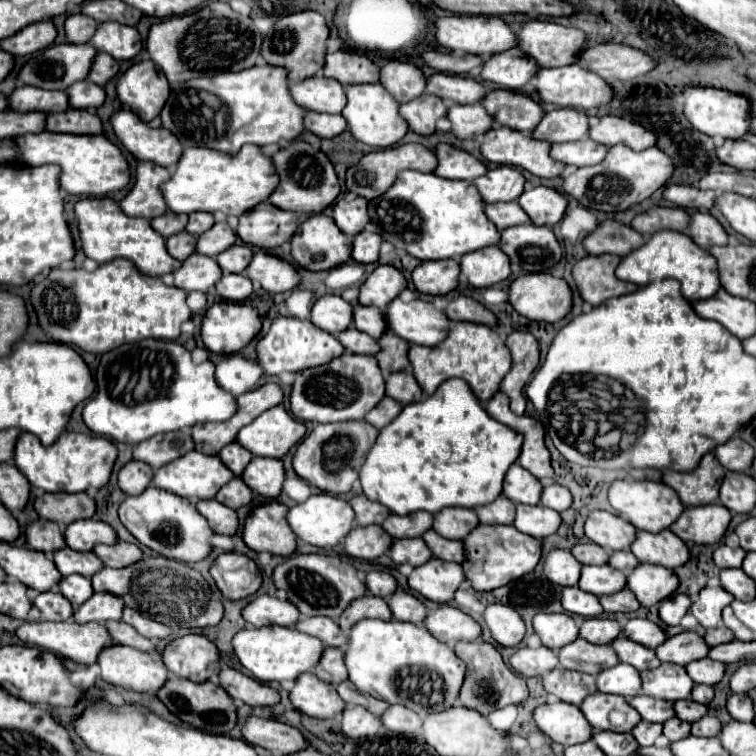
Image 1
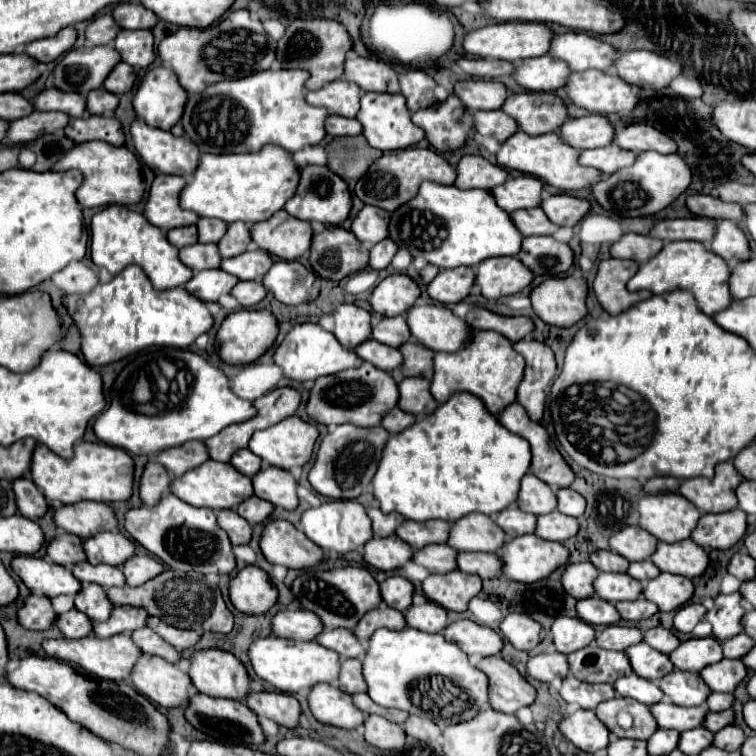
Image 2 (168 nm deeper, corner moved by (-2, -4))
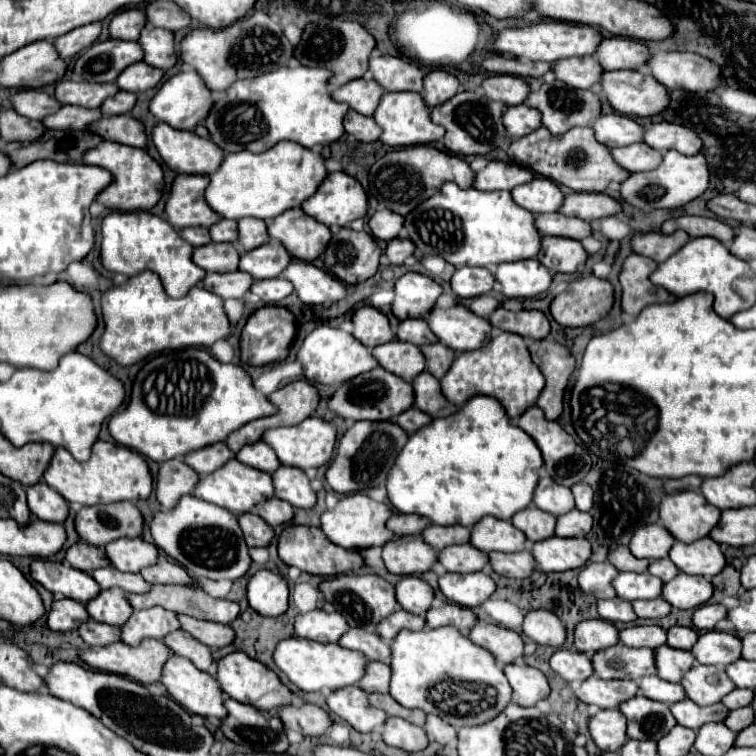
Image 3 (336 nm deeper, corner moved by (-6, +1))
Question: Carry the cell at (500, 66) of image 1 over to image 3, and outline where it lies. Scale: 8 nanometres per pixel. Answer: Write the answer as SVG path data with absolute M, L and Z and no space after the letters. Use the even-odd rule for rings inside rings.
M590 55L568 57L562 61L556 61L552 65L552 73L554 73L554 79L564 81L566 85L572 85L576 89L590 89L592 85L598 85L602 67Z

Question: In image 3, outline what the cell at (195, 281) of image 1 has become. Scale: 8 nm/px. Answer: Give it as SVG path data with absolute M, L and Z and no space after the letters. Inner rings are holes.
M242 271L232 273L206 273L202 279L202 287L216 293L222 299L242 299L242 295L250 289L252 275Z

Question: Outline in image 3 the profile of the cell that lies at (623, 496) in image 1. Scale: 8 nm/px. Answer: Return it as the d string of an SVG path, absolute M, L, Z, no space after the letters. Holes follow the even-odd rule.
M696 491L672 493L660 501L660 525L664 525L672 537L682 543L706 537L718 519L720 509L710 505Z

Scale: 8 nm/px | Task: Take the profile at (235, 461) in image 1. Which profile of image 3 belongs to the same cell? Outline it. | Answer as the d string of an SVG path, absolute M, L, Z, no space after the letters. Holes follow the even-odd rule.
M256 441L252 445L244 445L244 449L238 451L236 459L248 467L256 467L258 471L266 471L272 473L280 467L278 457L274 455L274 451L264 443L264 441Z

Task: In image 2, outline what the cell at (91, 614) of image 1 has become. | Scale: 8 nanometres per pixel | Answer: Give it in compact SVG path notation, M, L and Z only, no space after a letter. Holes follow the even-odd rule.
M116 606L110 620L94 624L94 634L98 638L112 638L116 634L130 634L132 630L146 628L150 614L146 614L142 608L134 606Z

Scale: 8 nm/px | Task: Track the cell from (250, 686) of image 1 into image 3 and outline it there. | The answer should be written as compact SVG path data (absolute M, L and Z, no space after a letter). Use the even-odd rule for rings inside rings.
M302 703L302 705L282 705L276 709L276 715L284 723L286 729L298 731L302 735L318 737L324 733L324 729L332 723L328 713L312 703Z

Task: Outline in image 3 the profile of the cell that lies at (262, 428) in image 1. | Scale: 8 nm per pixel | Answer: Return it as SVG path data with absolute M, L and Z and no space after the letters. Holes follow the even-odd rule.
M308 417L302 423L292 425L292 427L268 429L262 435L262 441L274 449L274 453L282 465L292 465L292 467L300 467L300 469L320 467L332 459L334 443L336 443L336 427L320 417Z

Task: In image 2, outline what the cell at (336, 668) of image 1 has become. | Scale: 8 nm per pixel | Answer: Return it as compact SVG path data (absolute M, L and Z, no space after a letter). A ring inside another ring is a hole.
M352 658L352 660L342 662L338 688L342 692L348 692L348 694L366 692L366 682L364 682L364 676L362 676L362 660Z

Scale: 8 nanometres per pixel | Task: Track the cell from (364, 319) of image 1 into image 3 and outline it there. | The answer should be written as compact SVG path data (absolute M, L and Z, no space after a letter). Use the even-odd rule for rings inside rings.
M416 317L400 321L400 325L396 329L396 337L400 341L408 341L408 343L414 343L418 347L426 345L426 343L436 343L436 335L428 329L426 321L416 319Z

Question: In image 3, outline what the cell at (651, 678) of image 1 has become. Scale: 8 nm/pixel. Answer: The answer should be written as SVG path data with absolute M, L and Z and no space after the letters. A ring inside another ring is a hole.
M694 665L684 673L680 685L684 687L686 697L702 707L718 703L734 689L732 681L724 673L724 667L718 665Z

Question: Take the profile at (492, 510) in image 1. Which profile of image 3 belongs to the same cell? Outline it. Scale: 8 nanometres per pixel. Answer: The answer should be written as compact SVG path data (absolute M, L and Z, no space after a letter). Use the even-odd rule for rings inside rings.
M526 507L522 511L518 511L512 517L512 525L520 531L526 533L530 543L536 543L540 539L552 537L554 535L554 525L556 525L556 517L548 515L546 511L540 511L536 507Z

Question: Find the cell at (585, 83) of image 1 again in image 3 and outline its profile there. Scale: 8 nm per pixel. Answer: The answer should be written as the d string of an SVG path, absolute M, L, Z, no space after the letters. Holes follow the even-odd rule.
M646 71L602 73L600 87L612 109L624 115L648 117L668 105L668 89Z

